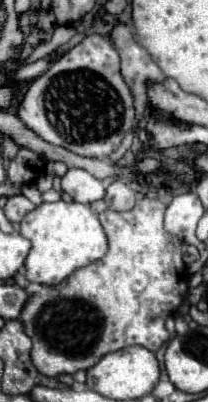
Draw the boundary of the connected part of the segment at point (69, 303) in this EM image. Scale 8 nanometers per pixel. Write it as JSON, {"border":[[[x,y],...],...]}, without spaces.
{"border":[[[141,198],[129,212],[105,210],[103,214],[99,214],[99,220],[109,240],[107,254],[99,262],[91,262],[89,266],[75,270],[61,284],[39,286],[37,292],[29,294],[29,300],[21,310],[19,322],[23,324],[25,334],[33,340],[31,360],[41,374],[75,374],[77,370],[89,370],[105,354],[117,352],[125,346],[139,344],[155,352],[169,340],[165,320],[183,302],[183,292],[187,292],[189,276],[181,258],[183,242],[163,228],[165,208],[167,206],[161,200]]]}

